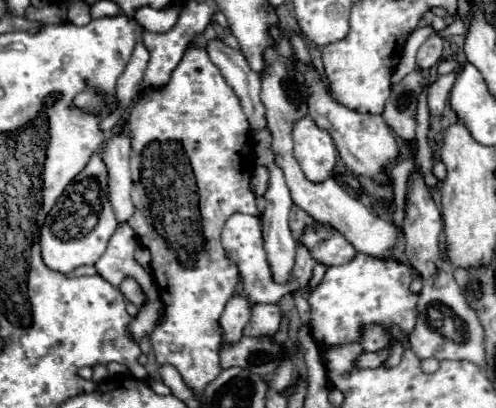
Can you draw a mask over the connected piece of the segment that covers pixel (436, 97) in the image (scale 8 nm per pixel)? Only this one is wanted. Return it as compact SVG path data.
M453 70L451 74L439 76L437 82L429 88L427 106L429 106L431 116L435 116L435 118L443 116L443 110L445 110L445 104L447 104L447 98L449 98L449 90L451 90L455 78L457 78L457 70Z

